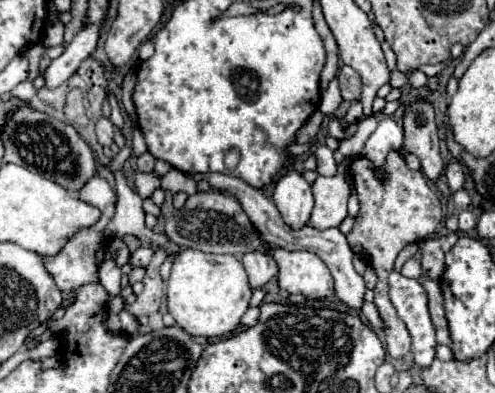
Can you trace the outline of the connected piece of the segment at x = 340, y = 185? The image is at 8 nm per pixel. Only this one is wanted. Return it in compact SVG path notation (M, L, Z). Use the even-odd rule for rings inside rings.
M344 159L338 164L336 176L318 176L312 192L314 192L314 210L310 218L310 226L314 228L336 228L340 222L348 216L346 214L346 204L350 198L350 186L346 184Z

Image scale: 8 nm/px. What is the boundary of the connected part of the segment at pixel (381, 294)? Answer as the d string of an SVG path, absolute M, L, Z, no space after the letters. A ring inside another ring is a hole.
M391 151L388 154L386 174L388 174L388 178L386 178L386 182L382 182L380 178L374 178L374 174L370 170L370 162L366 158L356 158L352 162L352 178L354 178L356 190L358 190L360 214L354 222L352 232L348 234L348 242L350 242L350 246L358 244L366 250L370 264L374 266L374 270L378 274L378 284L374 288L374 294L376 294L374 304L386 324L386 332L384 332L386 334L386 348L392 358L402 358L410 352L412 342L410 342L410 334L406 330L406 324L398 318L394 304L390 302L388 274L394 270L396 256L400 254L400 250L406 244L428 238L438 228L438 224L442 220L442 208L440 208L436 194L428 188L426 176L422 172L412 172L406 166L404 156L400 152Z

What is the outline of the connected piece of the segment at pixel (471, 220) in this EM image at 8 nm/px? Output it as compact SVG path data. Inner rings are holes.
M460 212L458 220L460 220L460 232L464 232L464 234L476 226L476 214L474 212Z

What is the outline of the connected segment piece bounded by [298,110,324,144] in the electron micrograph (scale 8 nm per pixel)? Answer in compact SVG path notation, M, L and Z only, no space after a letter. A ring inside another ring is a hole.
M316 110L312 116L310 116L310 120L300 128L300 132L298 132L298 144L304 144L304 142L310 142L314 136L316 136L316 132L320 130L320 124L322 124L322 112L320 110Z

